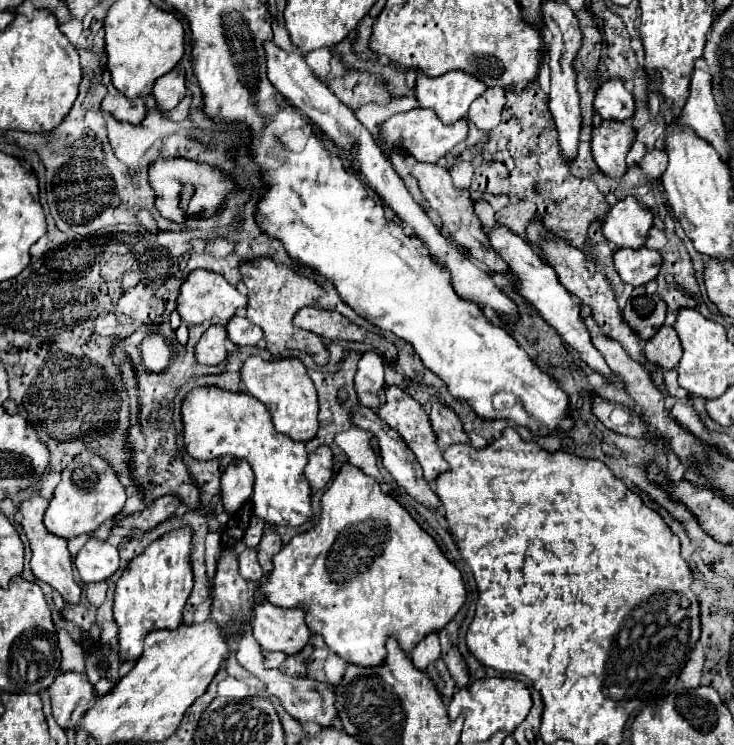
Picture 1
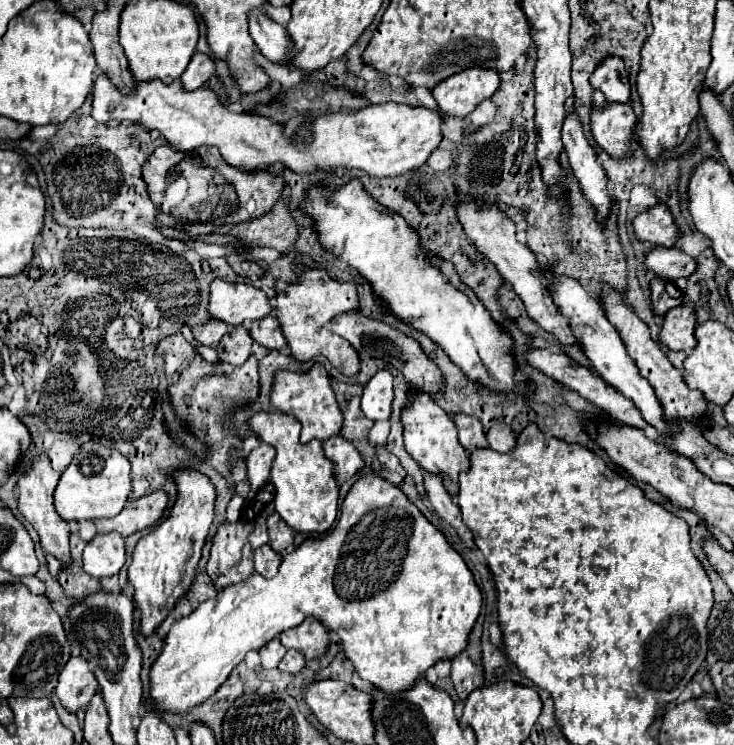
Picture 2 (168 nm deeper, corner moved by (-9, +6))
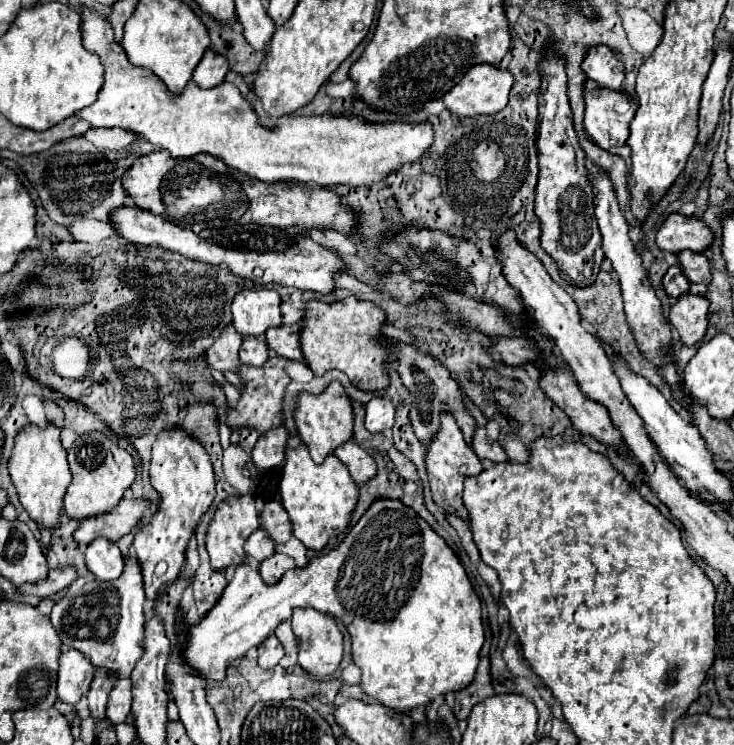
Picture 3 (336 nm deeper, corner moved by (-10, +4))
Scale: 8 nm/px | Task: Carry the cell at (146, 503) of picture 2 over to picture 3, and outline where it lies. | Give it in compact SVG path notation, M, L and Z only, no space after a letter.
M121 500L111 512L105 512L103 516L89 516L87 520L79 522L79 528L73 532L73 538L87 546L95 538L107 538L107 540L119 540L125 536L143 516L143 510L149 506L149 500Z

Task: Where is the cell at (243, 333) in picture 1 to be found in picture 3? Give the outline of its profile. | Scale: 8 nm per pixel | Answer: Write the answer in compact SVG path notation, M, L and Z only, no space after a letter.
M293 324L293 326L279 326L279 328L271 328L267 330L265 338L267 338L267 346L269 350L273 350L277 356L283 356L287 360L299 360L303 362L303 352L301 352L301 326Z

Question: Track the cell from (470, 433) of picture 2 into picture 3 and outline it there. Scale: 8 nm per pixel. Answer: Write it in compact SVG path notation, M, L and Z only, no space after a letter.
M477 428L477 430L475 430L473 450L475 450L475 454L477 454L481 460L489 460L489 462L495 462L495 464L509 462L507 452L501 448L499 442L493 442L493 440L487 438L485 428Z

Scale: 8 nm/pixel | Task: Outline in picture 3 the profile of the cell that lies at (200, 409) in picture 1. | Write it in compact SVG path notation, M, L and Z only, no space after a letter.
M305 444L295 450L287 450L279 488L283 506L293 524L293 536L315 552L321 552L333 536L337 536L349 526L351 514L359 500L359 488L351 480L347 466L335 456L329 456L323 464L317 466L311 460Z

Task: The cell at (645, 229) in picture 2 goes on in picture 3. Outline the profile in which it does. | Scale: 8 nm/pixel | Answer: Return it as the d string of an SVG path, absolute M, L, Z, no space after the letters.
M671 214L657 232L657 246L667 252L703 252L711 246L713 232L699 218L689 218L685 214Z

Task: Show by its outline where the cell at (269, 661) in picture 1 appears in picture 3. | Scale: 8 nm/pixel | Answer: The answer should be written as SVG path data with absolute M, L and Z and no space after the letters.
M271 634L271 636L267 636L265 640L263 640L263 644L259 644L257 646L257 650L259 650L259 666L261 668L275 668L277 664L279 664L279 660L283 658L283 646L281 646L281 642L277 640L277 636L275 634Z

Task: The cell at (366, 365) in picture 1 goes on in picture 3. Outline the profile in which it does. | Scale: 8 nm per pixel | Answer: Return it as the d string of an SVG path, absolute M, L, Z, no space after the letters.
M371 398L367 402L367 414L365 414L365 428L369 432L383 432L393 426L395 408L389 398Z

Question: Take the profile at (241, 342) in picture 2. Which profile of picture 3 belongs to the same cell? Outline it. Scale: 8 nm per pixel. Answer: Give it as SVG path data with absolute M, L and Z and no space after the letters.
M247 336L243 340L239 358L241 358L241 364L247 364L247 366L263 366L267 362L267 358L269 358L269 350L267 350L265 340Z

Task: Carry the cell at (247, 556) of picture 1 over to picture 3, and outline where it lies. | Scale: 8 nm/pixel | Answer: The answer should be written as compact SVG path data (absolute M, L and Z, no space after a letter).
M277 552L277 554L273 554L271 558L267 558L267 560L263 560L263 562L259 564L259 574L261 574L261 578L263 578L267 584L277 584L277 582L281 580L281 576L283 576L287 570L291 570L291 568L295 568L293 558L289 558L287 554Z

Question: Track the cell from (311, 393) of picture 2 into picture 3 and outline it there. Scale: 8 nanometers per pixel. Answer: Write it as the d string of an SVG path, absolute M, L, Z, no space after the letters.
M333 382L323 394L313 396L303 392L299 396L297 402L297 412L295 412L295 420L297 420L297 428L299 434L303 438L303 442L307 444L311 458L315 464L321 464L329 454L333 454L333 450L345 442L349 442L353 438L353 404L351 398L347 396L345 388L339 382Z

